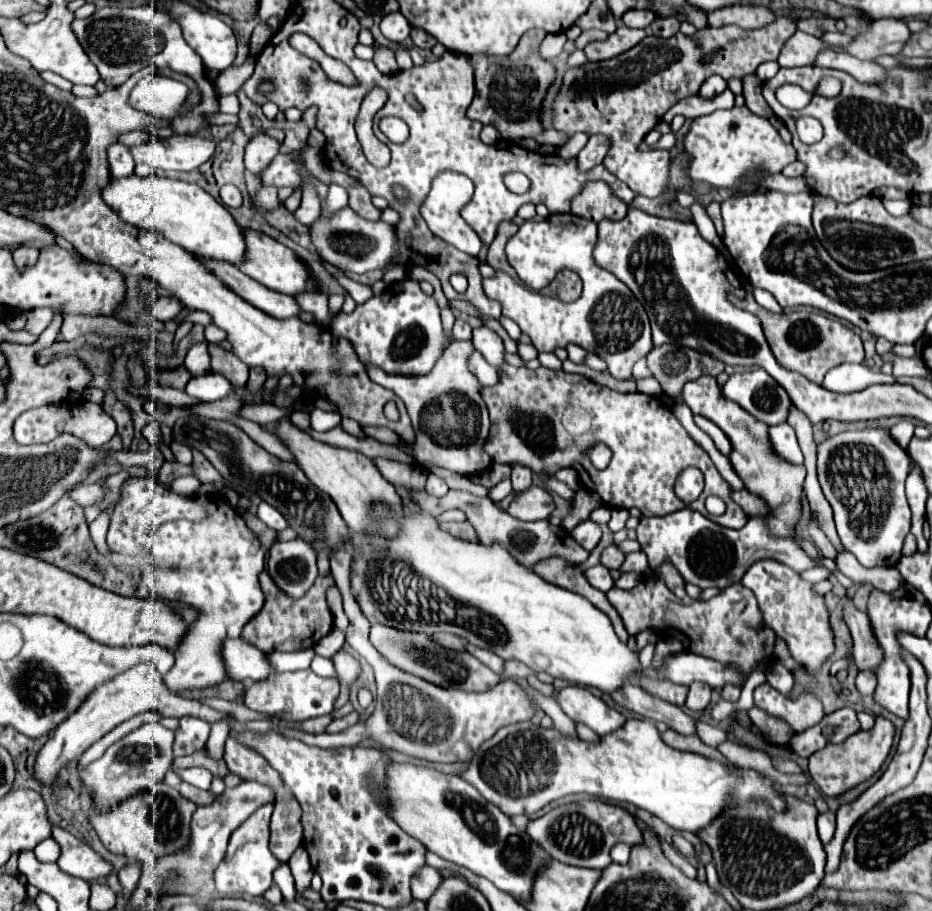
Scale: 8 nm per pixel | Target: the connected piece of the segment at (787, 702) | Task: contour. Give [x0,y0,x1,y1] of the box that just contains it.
[754,684,824,734]

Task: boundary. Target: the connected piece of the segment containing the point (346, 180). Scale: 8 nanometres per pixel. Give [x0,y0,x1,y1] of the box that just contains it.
[332,174,380,220]

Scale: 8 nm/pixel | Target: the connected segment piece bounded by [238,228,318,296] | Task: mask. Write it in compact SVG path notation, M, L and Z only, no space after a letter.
M242 228L242 234L244 234L244 242L246 242L246 254L244 254L244 262L238 264L238 270L248 274L250 278L258 280L260 284L268 286L270 290L276 290L282 294L294 296L300 292L318 292L318 284L312 280L308 268L304 266L304 262L298 258L296 252L292 252L284 244L276 242L274 238L270 238L268 234L262 234L258 230Z

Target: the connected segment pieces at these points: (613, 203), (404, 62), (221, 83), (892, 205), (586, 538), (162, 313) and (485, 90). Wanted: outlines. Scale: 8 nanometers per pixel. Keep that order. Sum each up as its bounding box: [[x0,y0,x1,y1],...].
[[572,182,628,222],[394,46,414,70],[216,56,254,96],[882,200,912,216],[570,520,602,550],[150,296,184,322],[468,30,556,140]]

